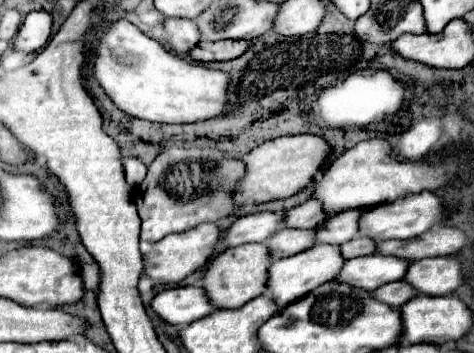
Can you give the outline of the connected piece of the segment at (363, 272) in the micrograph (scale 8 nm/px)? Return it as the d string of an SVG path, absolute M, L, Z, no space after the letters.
M360 256L350 258L340 274L340 282L352 282L352 286L360 286L364 290L376 290L388 282L402 280L408 272L410 260L396 258L396 256Z

